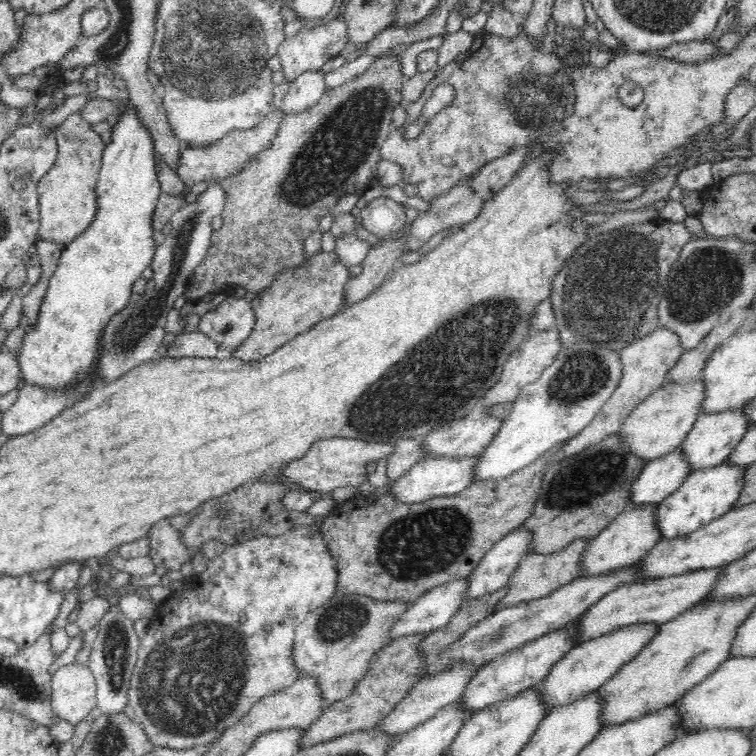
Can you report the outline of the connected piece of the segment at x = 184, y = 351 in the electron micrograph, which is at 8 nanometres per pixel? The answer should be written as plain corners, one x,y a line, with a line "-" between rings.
200,331
198,332
183,332
179,337
176,337
167,348
166,358
182,358
182,357
200,357
214,358
218,352
218,345
214,340

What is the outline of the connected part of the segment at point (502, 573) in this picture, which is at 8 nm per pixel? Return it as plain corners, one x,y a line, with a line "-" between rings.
518,528
495,542
468,575
468,599
481,599
506,587
519,562
530,553
532,531

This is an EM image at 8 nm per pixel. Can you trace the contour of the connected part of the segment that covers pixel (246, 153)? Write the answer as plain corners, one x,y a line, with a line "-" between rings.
275,109
274,113
267,115
267,118
249,129
231,130
224,138
214,141
205,147
183,146
180,153
177,175
181,181
188,186
188,189
197,182
222,181
230,175
239,173
247,168
248,163
257,155
272,146
272,141
276,137
279,124
283,120
284,112

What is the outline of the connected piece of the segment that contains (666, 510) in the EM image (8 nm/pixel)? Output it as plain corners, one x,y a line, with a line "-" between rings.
722,462
713,468
690,473
679,490
669,494
657,506
661,536
669,539
682,537
728,514
734,508
746,482
746,469
730,462

